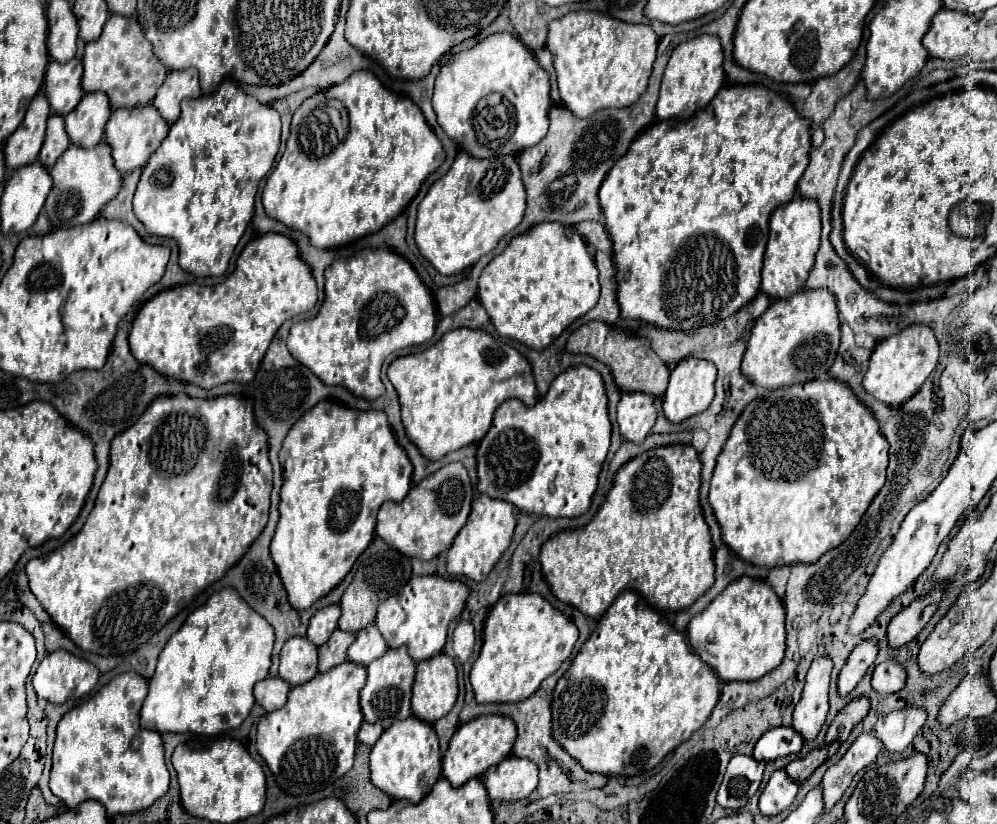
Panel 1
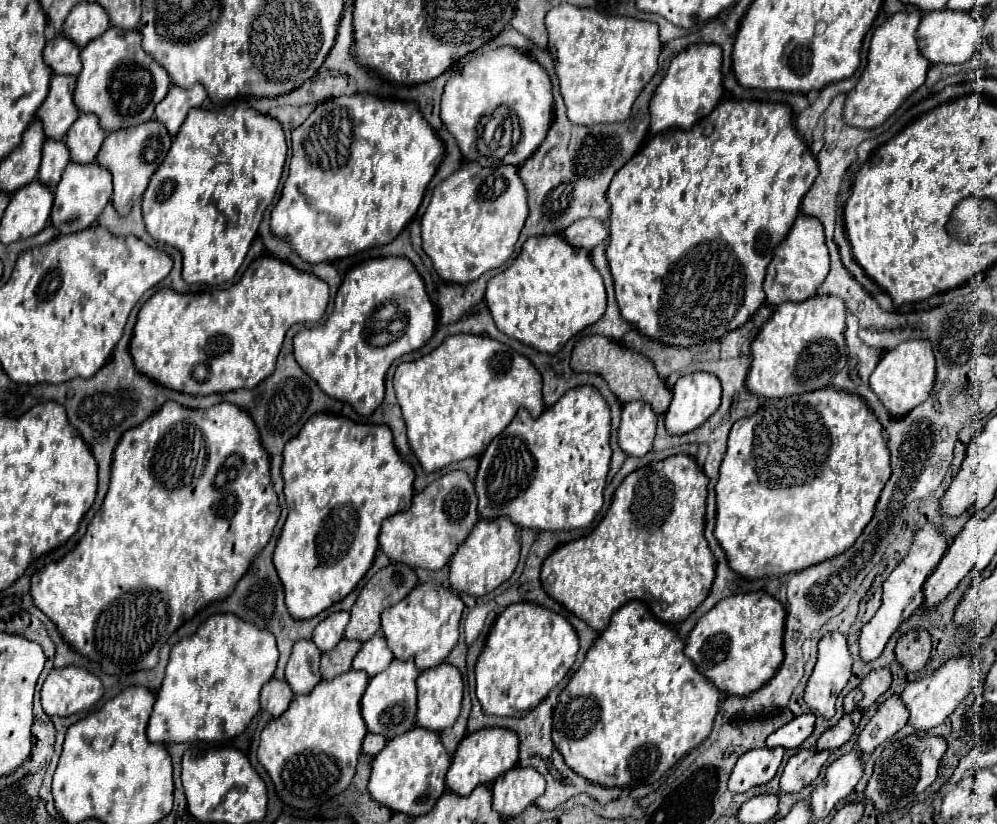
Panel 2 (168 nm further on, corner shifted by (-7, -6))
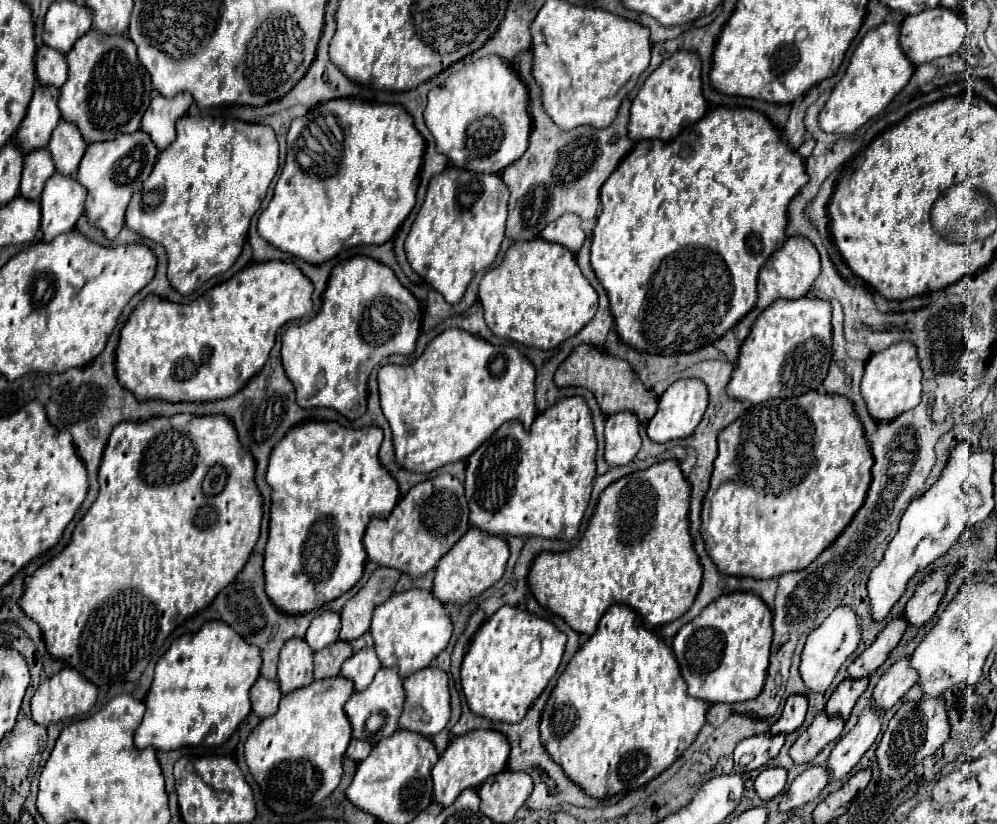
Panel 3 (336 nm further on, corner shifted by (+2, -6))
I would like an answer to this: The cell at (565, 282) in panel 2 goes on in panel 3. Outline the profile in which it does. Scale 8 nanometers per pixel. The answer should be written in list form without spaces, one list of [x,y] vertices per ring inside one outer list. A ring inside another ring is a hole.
[[[543,238],[515,242],[503,262],[483,276],[479,300],[495,336],[539,350],[555,348],[575,336],[597,312],[597,292],[581,274],[573,252]]]

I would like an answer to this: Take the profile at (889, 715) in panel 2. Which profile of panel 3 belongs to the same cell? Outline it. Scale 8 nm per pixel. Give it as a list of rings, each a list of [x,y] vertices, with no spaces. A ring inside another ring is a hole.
[[[911,656],[907,658],[899,658],[889,670],[885,670],[885,674],[879,678],[875,692],[873,692],[873,700],[877,702],[877,706],[881,706],[881,710],[889,710],[895,702],[899,702],[907,690],[917,682],[917,672],[909,666]]]

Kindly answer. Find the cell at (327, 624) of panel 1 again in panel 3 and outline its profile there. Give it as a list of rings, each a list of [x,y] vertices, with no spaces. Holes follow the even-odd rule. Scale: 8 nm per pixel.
[[[323,612],[321,616],[313,618],[305,640],[313,652],[319,652],[321,648],[339,640],[339,628],[341,628],[339,614],[337,612]]]

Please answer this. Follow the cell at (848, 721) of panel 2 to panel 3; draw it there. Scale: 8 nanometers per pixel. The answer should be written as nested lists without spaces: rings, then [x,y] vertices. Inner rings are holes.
[[[845,678],[831,694],[825,710],[829,710],[829,714],[841,714],[843,720],[847,720],[851,714],[851,708],[855,706],[857,698],[865,692],[867,684],[869,684],[869,678],[857,678],[857,680]]]

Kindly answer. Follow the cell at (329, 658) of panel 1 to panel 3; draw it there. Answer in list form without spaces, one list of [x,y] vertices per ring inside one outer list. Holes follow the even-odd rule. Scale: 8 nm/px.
[[[335,642],[327,648],[323,648],[321,652],[315,652],[313,662],[315,662],[315,678],[329,678],[329,676],[339,676],[341,664],[353,656],[353,650],[349,646],[349,642]]]

